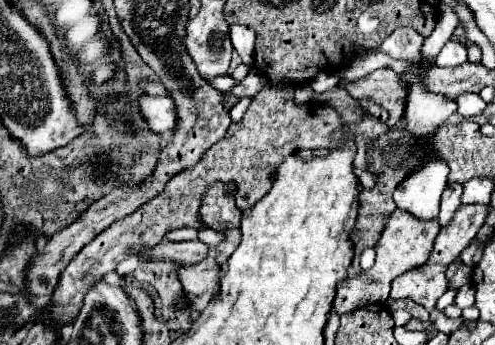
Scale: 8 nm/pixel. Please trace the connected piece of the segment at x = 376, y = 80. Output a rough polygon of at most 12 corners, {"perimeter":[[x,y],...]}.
{"perimeter":[[391,67],[353,83],[353,97],[371,97],[387,109],[389,127],[403,117],[405,91]]}

